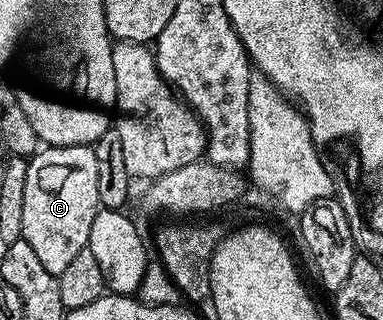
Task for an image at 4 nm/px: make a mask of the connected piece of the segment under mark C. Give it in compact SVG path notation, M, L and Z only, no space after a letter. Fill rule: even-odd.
M42 146L29 159L27 185L23 185L23 229L21 237L31 245L47 273L58 276L68 263L88 247L91 221L101 207L97 188L97 163L92 146Z

